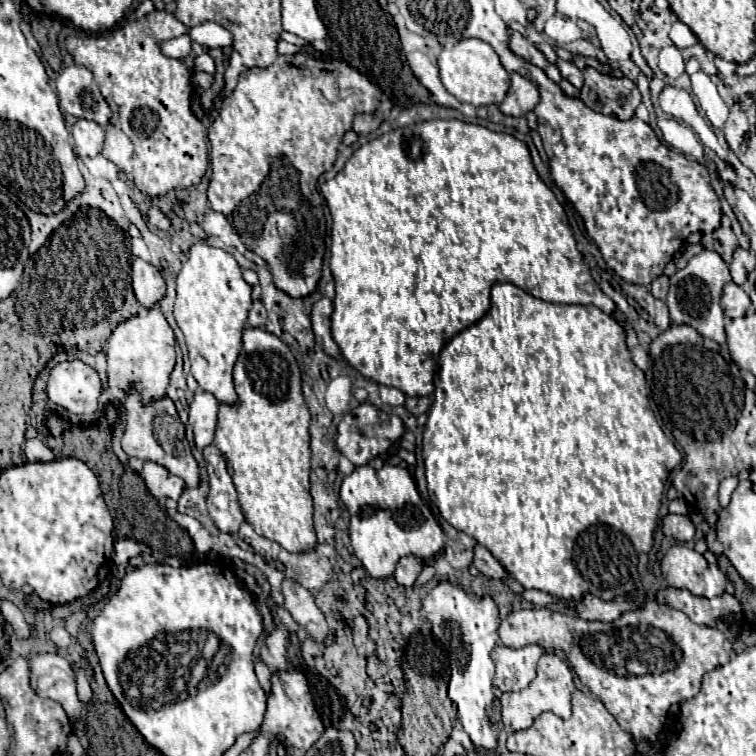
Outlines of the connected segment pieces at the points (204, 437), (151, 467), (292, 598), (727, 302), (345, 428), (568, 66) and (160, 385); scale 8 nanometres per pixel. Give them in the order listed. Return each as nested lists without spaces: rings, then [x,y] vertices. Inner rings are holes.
[[[203,390],[195,392],[189,410],[189,424],[193,426],[197,448],[205,448],[213,442],[217,428],[217,408],[219,402],[213,398],[213,394]]]
[[[145,462],[141,470],[141,478],[145,480],[149,492],[161,500],[161,498],[173,498],[177,500],[185,488],[185,482],[179,476],[173,476],[167,468],[155,462]]]
[[[285,580],[283,582],[283,608],[293,616],[293,620],[307,630],[307,634],[315,640],[315,642],[325,642],[329,628],[325,622],[323,612],[317,608],[313,594],[309,594],[309,590],[305,590],[299,582],[293,580]]]
[[[727,282],[721,294],[721,306],[729,318],[741,318],[751,308],[749,296],[735,282]]]
[[[363,402],[361,406],[357,406],[355,410],[351,410],[349,414],[343,416],[343,420],[337,426],[337,432],[339,432],[339,436],[337,436],[339,452],[345,458],[349,458],[355,466],[365,466],[365,464],[369,464],[371,458],[389,452],[397,444],[397,440],[403,436],[405,428],[403,428],[403,422],[399,416],[385,414],[385,412],[377,410],[373,404]]]
[[[557,58],[557,64],[555,64],[555,66],[559,68],[561,76],[563,76],[565,80],[569,80],[575,88],[581,88],[581,86],[583,86],[583,72],[581,72],[573,62],[567,62],[567,60]]]
[[[149,308],[145,314],[135,314],[129,320],[117,324],[107,342],[107,376],[111,388],[127,390],[133,386],[143,402],[165,396],[167,380],[175,366],[175,336],[167,324],[161,308]]]

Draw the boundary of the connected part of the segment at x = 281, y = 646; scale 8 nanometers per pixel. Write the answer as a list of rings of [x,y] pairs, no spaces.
[[[275,628],[267,638],[265,644],[261,646],[261,658],[269,666],[269,670],[287,670],[289,664],[285,660],[285,644],[287,638],[281,628]]]

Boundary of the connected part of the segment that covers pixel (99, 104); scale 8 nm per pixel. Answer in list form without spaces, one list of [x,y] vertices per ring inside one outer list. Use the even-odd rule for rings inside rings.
[[[67,66],[57,74],[57,94],[61,108],[75,116],[107,126],[111,110],[101,96],[93,74],[85,66]]]

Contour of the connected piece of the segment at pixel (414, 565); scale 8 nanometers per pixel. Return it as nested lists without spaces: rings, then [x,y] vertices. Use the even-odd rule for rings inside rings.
[[[405,556],[405,558],[401,558],[397,562],[395,578],[403,586],[413,586],[421,570],[423,570],[423,558],[419,558],[419,556]]]

